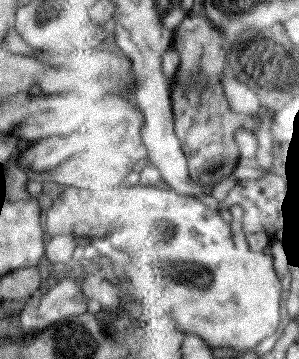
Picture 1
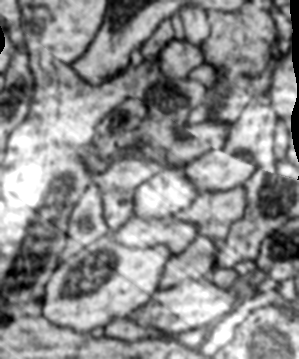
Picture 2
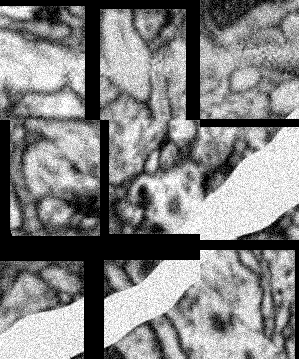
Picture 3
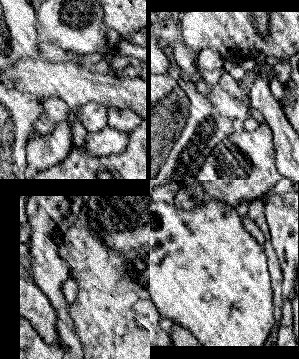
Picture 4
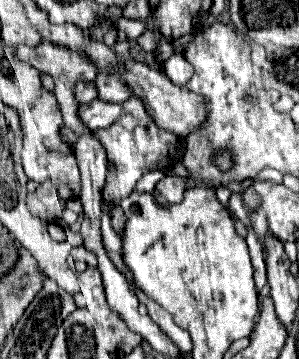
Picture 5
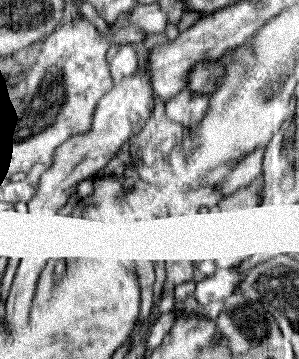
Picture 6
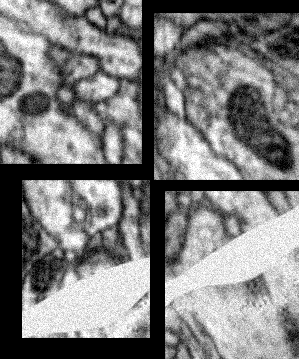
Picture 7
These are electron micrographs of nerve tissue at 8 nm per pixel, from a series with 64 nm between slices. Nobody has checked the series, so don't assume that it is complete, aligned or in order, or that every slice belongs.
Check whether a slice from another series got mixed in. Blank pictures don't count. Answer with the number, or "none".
2

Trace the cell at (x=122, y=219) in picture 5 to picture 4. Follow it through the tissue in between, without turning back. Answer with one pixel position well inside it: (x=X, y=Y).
(x=282, y=71)

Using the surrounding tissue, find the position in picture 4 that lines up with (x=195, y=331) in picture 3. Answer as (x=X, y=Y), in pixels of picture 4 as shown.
(x=161, y=282)

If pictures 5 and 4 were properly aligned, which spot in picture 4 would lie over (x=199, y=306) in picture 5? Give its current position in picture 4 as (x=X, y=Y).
(x=218, y=320)

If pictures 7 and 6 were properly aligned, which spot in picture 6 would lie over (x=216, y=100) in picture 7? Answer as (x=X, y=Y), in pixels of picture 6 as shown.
(x=80, y=80)

